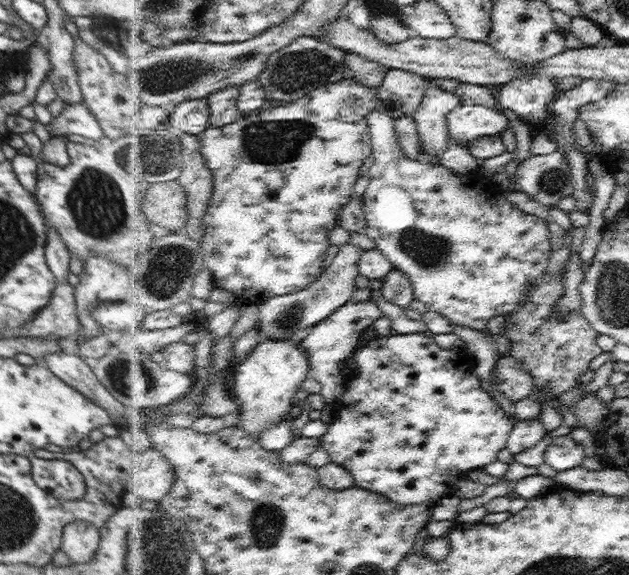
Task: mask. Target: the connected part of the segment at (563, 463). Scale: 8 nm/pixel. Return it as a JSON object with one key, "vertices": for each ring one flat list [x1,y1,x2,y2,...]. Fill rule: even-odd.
{"vertices":[[569,435,557,437,547,450,546,462,558,471,577,468,577,466,582,466,582,462,587,458,583,453,584,448]]}

